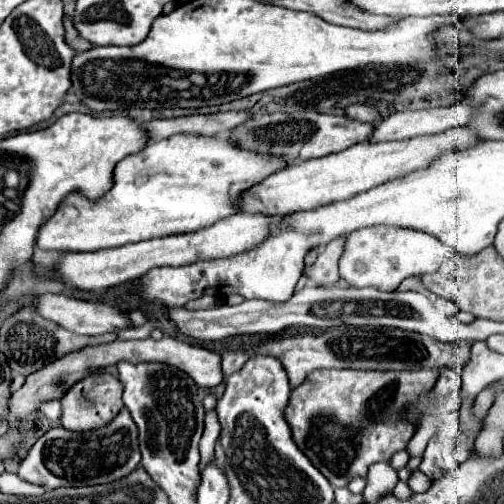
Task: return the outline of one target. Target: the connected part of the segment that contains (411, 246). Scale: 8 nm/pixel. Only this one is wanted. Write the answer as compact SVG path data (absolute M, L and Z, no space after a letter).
M388 225L358 229L346 237L346 251L340 259L340 275L356 289L374 287L380 291L394 291L406 277L436 271L446 253L448 247L442 241L422 231L394 229Z

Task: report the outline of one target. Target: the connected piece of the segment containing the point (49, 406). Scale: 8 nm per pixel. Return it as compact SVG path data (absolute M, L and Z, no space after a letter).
M50 401L50 403L44 403L40 407L40 411L52 419L52 421L60 421L60 413L62 413L62 407L60 407L60 401Z

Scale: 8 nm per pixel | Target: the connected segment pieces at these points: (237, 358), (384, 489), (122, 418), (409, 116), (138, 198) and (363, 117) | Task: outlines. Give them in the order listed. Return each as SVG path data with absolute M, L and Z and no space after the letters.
M338 327L338 329L328 329L322 335L302 335L302 337L288 337L288 339L280 339L280 341L268 341L268 343L260 343L252 349L238 349L238 351L224 351L222 357L222 373L224 377L232 375L234 371L238 371L254 353L264 353L264 355L274 355L282 365L284 371L288 373L288 381L290 387L298 387L306 375L314 369L420 369L420 367L448 367L450 365L450 355L454 353L460 359L458 371L460 367L468 361L468 343L460 343L456 345L448 345L448 343L438 343L428 335L420 335L420 333L410 333L410 331L402 331L402 329L350 329L350 327Z
M376 463L368 471L368 483L362 491L364 503L378 501L380 497L386 497L396 487L396 471L388 463Z
M124 407L108 425L104 425L104 429L92 429L90 433L76 433L64 427L50 429L34 443L28 457L20 463L18 477L46 489L84 487L118 481L120 477L126 477L130 471L134 471L138 465L138 429L128 409Z
M462 101L454 103L452 107L392 113L374 129L368 143L400 141L416 135L434 135L440 131L448 131L452 127L468 125L472 115L474 115L472 107Z
M172 135L124 157L114 169L114 185L98 199L74 191L40 227L36 245L56 251L100 251L144 239L188 233L234 215L236 197L286 163L278 157L238 149L228 139Z
M360 103L346 107L346 115L352 117L352 119L356 119L356 121L368 121L372 125L378 125L384 119L384 115L376 107L372 107L372 105L360 105Z

